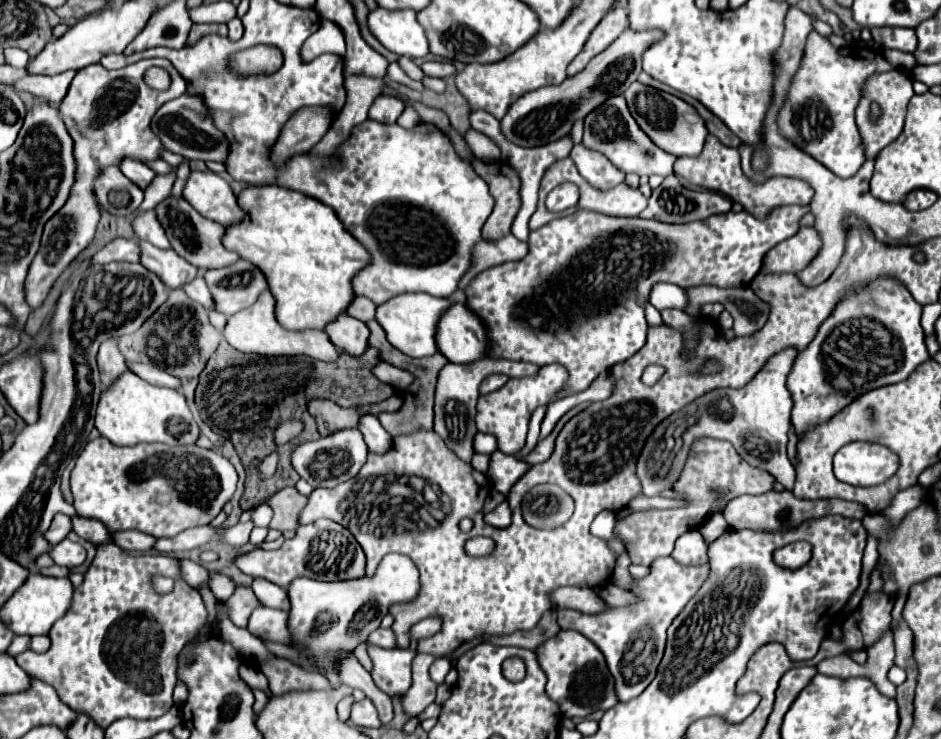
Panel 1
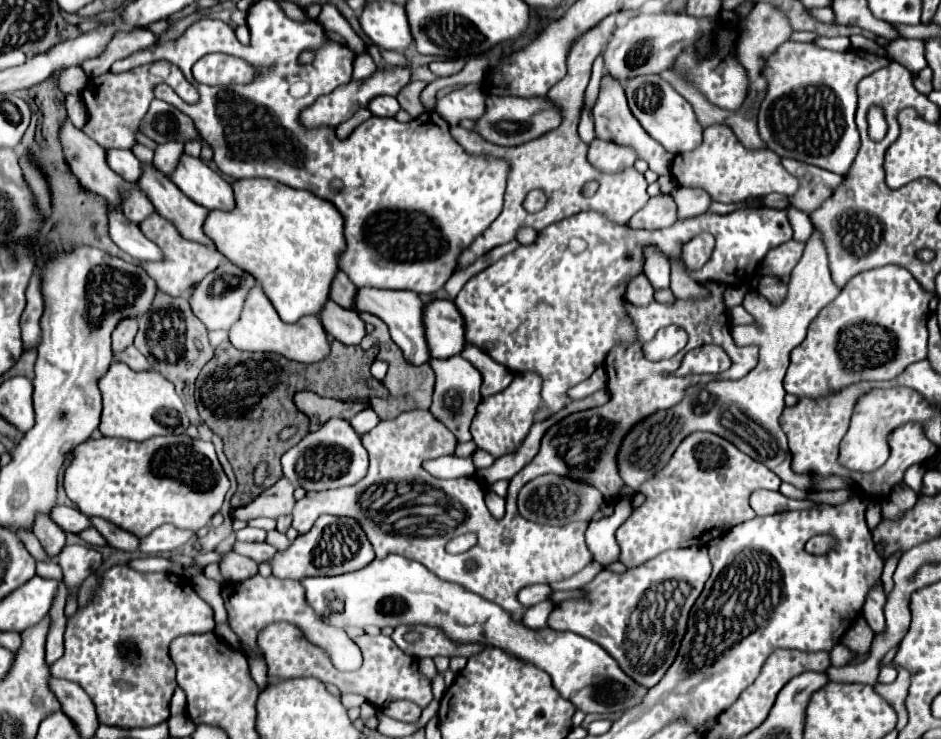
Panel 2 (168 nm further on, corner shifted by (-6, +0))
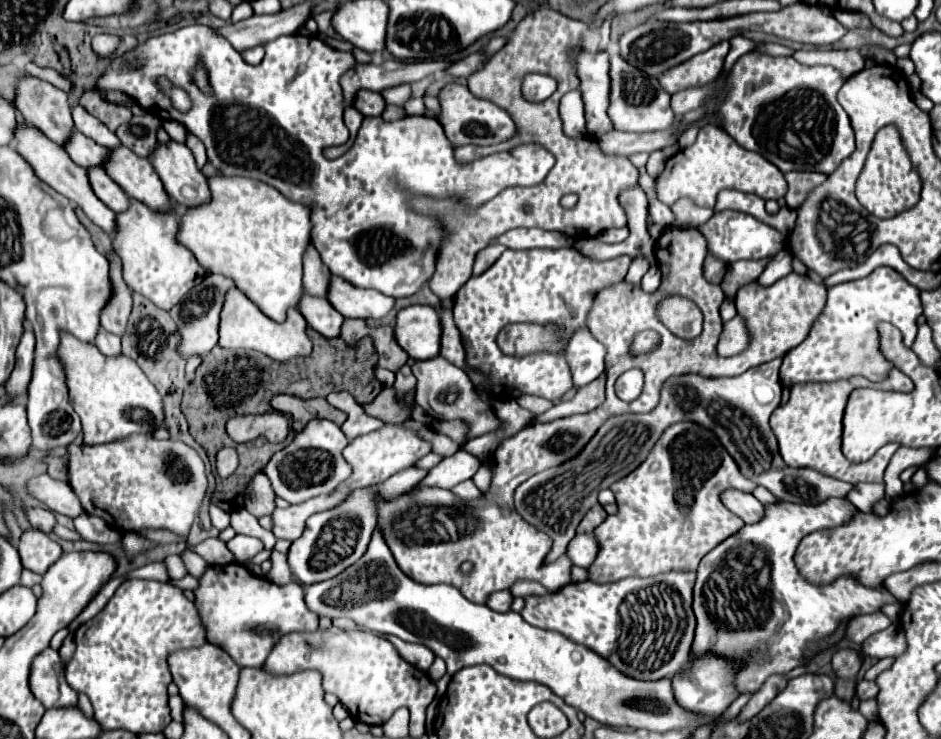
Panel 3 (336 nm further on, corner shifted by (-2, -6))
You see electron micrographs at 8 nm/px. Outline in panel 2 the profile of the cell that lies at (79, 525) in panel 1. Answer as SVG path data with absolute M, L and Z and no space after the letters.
M54 507L50 511L50 519L62 527L64 531L72 531L72 533L80 533L82 529L90 527L90 521L86 515L82 515L78 509L74 507Z

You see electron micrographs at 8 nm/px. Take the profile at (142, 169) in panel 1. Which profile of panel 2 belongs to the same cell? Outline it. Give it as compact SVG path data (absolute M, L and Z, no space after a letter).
M106 149L106 163L112 171L122 175L124 181L134 183L142 175L142 163L126 149Z

